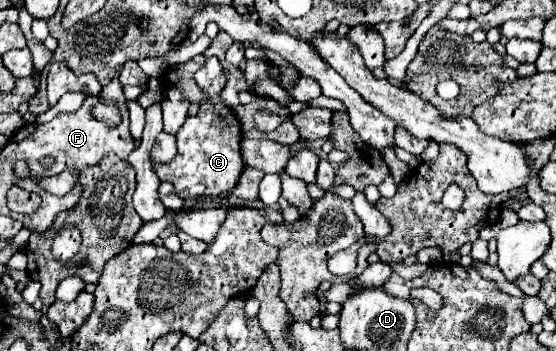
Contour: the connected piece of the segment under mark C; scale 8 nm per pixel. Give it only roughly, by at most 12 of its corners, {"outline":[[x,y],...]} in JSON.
{"outline":[[216,58],[196,72],[208,92],[154,166],[180,198],[220,196],[242,174],[240,122],[218,92]]}

